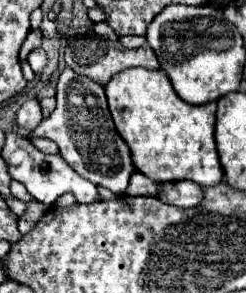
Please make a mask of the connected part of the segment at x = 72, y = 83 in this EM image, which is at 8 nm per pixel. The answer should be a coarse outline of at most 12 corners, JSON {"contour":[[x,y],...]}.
{"contour":[[70,68],[32,136],[82,178],[124,194],[130,150],[104,86]]}

